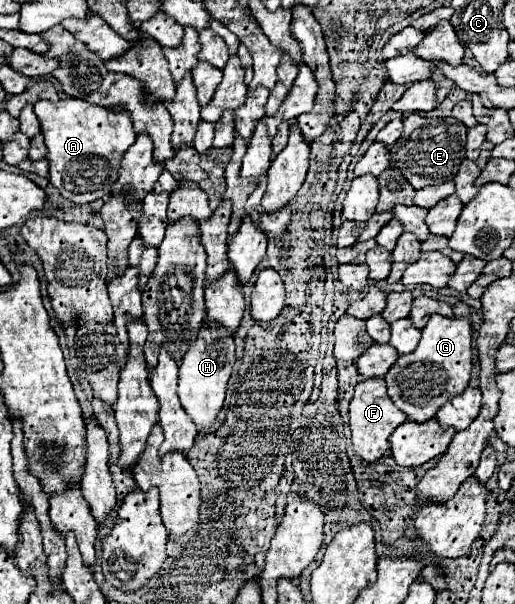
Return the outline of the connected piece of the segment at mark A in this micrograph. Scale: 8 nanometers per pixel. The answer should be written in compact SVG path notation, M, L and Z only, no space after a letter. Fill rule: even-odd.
M72 97L60 99L58 103L46 99L38 101L34 105L34 113L40 121L40 131L48 147L48 181L60 191L60 195L76 205L108 197L118 179L122 155L136 141L130 113L90 105L88 101Z

